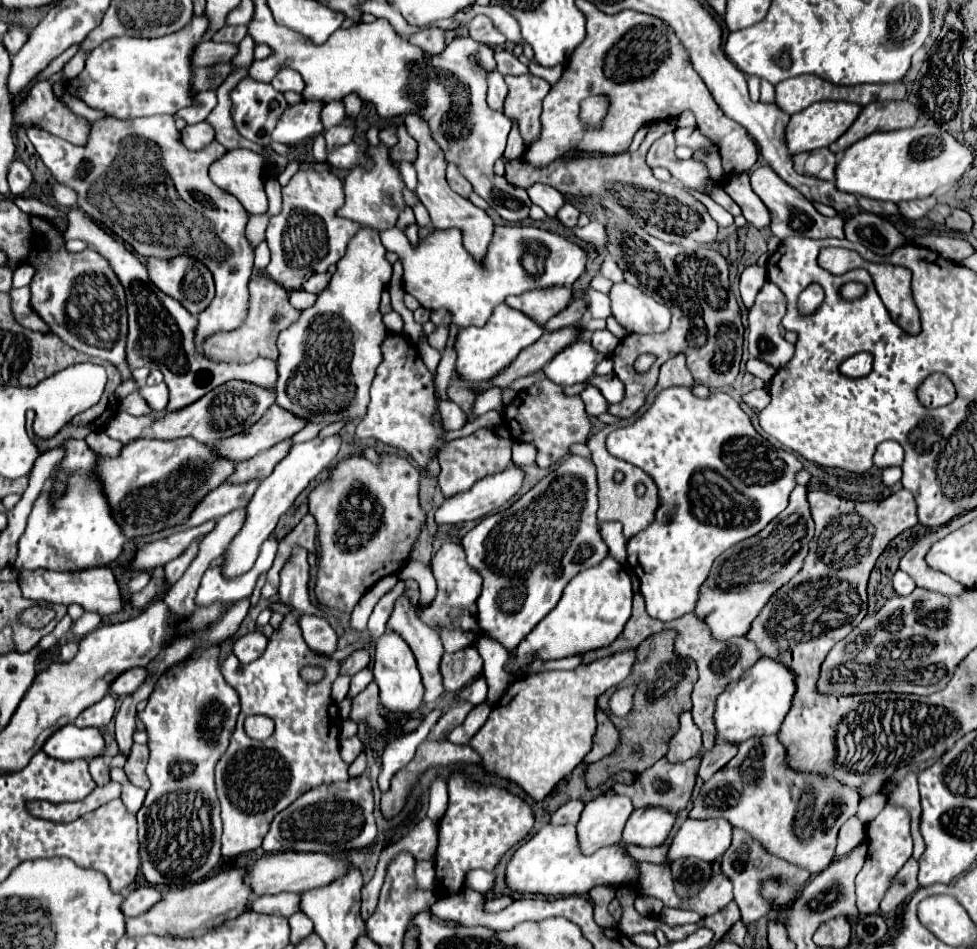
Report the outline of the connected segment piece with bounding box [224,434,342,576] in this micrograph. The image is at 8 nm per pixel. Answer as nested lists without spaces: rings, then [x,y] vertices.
[[[334,434],[328,438],[318,436],[310,442],[294,444],[292,450],[288,452],[288,456],[274,468],[274,472],[260,482],[256,494],[252,496],[252,500],[248,504],[246,524],[226,550],[226,562],[224,562],[226,576],[238,576],[238,574],[244,574],[246,570],[250,570],[250,566],[254,564],[254,560],[258,556],[260,544],[272,534],[272,530],[278,524],[278,518],[292,506],[292,502],[308,486],[308,482],[314,480],[322,470],[328,468],[328,464],[336,458],[336,454],[340,450],[340,444],[342,444],[340,434]]]

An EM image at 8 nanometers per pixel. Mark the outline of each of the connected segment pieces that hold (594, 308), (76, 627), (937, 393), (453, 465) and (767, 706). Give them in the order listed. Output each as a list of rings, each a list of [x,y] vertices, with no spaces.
[[[588,288],[586,300],[588,300],[588,316],[604,318],[604,320],[610,316],[610,300],[606,294],[600,294],[600,292]]]
[[[84,612],[78,620],[72,622],[72,628],[70,628],[70,630],[72,630],[72,636],[74,636],[74,638],[82,638],[82,636],[90,634],[94,628],[98,628],[100,622],[102,622],[102,618],[100,618],[98,614],[94,614],[94,612]]]
[[[930,374],[916,388],[916,396],[926,408],[936,408],[954,400],[954,386],[944,374]]]
[[[481,428],[473,434],[459,439],[454,439],[446,444],[446,450],[440,454],[440,474],[438,482],[446,498],[470,490],[478,478],[484,478],[486,474],[494,474],[498,470],[506,470],[510,466],[512,456],[512,440],[502,436],[494,436],[490,430]]]
[[[760,658],[750,670],[742,674],[738,682],[730,682],[728,688],[716,700],[716,730],[718,740],[740,744],[752,736],[768,736],[780,730],[786,714],[790,712],[790,702],[794,700],[794,672],[772,658]]]

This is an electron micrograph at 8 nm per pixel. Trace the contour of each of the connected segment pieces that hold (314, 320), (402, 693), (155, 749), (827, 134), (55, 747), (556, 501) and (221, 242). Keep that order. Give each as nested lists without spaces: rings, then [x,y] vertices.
[[[360,228],[358,234],[346,246],[346,254],[338,260],[336,272],[330,278],[330,284],[324,292],[318,294],[316,302],[302,310],[298,320],[292,322],[278,336],[278,382],[276,382],[276,402],[278,406],[290,410],[292,414],[306,418],[308,422],[330,424],[342,418],[350,418],[350,422],[362,418],[366,414],[366,406],[370,402],[368,388],[374,380],[376,366],[382,362],[382,342],[386,338],[386,328],[382,324],[382,314],[378,312],[380,294],[392,278],[392,264],[384,258],[386,250],[380,242],[376,230]]]
[[[386,630],[384,636],[376,644],[374,680],[380,686],[380,704],[390,714],[404,714],[412,718],[418,712],[418,708],[424,704],[424,684],[422,684],[414,654],[396,632]]]
[[[218,648],[200,650],[196,658],[176,664],[156,684],[148,706],[138,714],[146,724],[150,760],[146,774],[150,778],[148,796],[138,812],[138,838],[140,838],[140,868],[142,876],[150,884],[170,884],[184,888],[198,880],[204,880],[208,872],[220,862],[220,804],[214,790],[214,766],[228,746],[234,732],[236,718],[240,714],[240,698],[230,688],[218,670]]]
[[[818,102],[818,104],[808,106],[806,110],[794,114],[790,118],[790,124],[786,128],[788,150],[792,154],[798,154],[798,152],[812,152],[816,148],[830,146],[832,142],[836,142],[854,124],[860,110],[862,108],[858,104],[852,104],[852,102]]]
[[[70,724],[50,736],[42,750],[58,760],[92,760],[102,756],[104,748],[106,744],[98,728],[76,728]]]
[[[572,454],[560,462],[556,472],[542,478],[508,510],[482,518],[480,524],[462,538],[466,562],[484,578],[482,594],[478,598],[478,624],[486,634],[498,638],[500,644],[512,650],[558,604],[562,590],[578,572],[600,564],[608,556],[608,546],[598,534],[596,510],[598,480],[594,462],[590,458]]]
[[[150,116],[136,120],[96,120],[90,126],[90,138],[86,146],[68,144],[66,140],[56,138],[38,128],[30,128],[28,136],[44,166],[52,172],[52,178],[78,194],[78,210],[88,214],[94,222],[100,222],[106,230],[110,230],[116,238],[130,246],[140,258],[170,260],[176,256],[196,256],[204,262],[204,266],[214,276],[216,296],[210,302],[210,306],[198,316],[198,348],[206,336],[220,330],[234,330],[244,322],[248,310],[246,284],[254,266],[254,248],[246,238],[246,222],[250,216],[234,196],[220,190],[208,178],[210,162],[222,158],[222,154],[228,152],[220,142],[214,140],[198,152],[186,150],[186,146],[182,146],[180,132],[174,126],[174,118],[170,116]]]

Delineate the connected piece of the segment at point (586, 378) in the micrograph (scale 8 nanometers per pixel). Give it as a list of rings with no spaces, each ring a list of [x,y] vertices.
[[[580,336],[566,350],[556,354],[556,358],[544,366],[544,374],[558,386],[572,386],[578,382],[588,382],[598,386],[606,398],[612,398],[616,392],[616,380],[608,376],[594,376],[594,368],[604,360],[604,354],[598,354],[590,346],[588,336]]]

